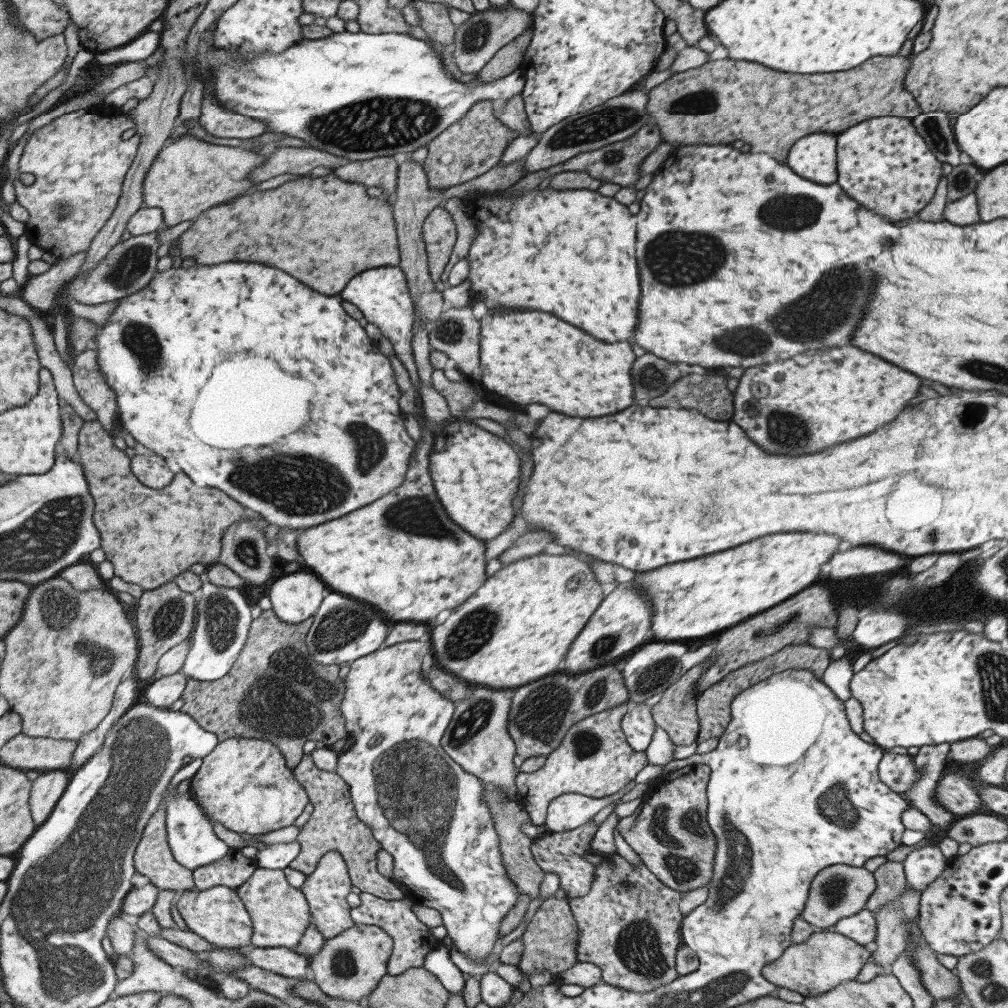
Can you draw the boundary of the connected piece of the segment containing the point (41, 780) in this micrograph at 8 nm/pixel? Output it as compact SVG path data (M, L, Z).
M46 770L40 772L39 776L31 782L29 807L36 826L44 824L52 814L56 803L66 790L70 775L67 770Z

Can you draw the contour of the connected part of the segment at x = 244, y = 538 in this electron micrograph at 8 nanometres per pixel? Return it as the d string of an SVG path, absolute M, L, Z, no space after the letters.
M246 517L240 522L231 524L223 532L223 547L219 556L219 562L226 565L235 573L238 573L245 580L247 589L264 584L268 578L272 577L272 568L276 566L276 560L266 553L269 542L266 538L263 525L268 525L268 522L264 518Z

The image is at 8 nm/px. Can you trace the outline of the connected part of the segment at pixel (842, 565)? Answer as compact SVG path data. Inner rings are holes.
M872 546L852 548L848 552L838 552L830 558L830 574L832 578L848 578L848 576L862 576L862 574L878 574L888 570L905 570L908 558L892 552L884 552Z

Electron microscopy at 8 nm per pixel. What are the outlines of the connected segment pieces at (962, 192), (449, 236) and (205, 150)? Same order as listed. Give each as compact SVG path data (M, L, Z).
M960 163L953 167L947 176L948 203L972 194L974 188L978 186L978 182L984 178L984 174L986 174L986 170L972 166L972 164L968 166L968 164Z
M443 205L436 206L426 216L421 235L427 252L430 276L434 282L438 282L446 270L457 235L456 224Z
M191 135L176 140L169 136L144 179L143 206L161 208L163 222L169 227L194 220L205 210L248 192L257 183L249 179L249 174L266 159L268 151L216 145Z

